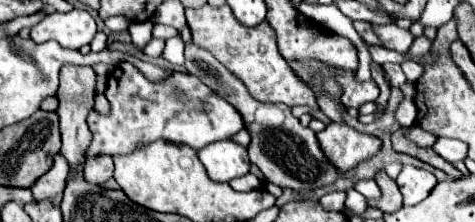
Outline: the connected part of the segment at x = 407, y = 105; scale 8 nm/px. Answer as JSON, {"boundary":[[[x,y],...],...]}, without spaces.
{"boundary":[[[403,101],[395,113],[397,121],[401,123],[401,127],[411,127],[415,125],[415,105],[413,101]]]}

